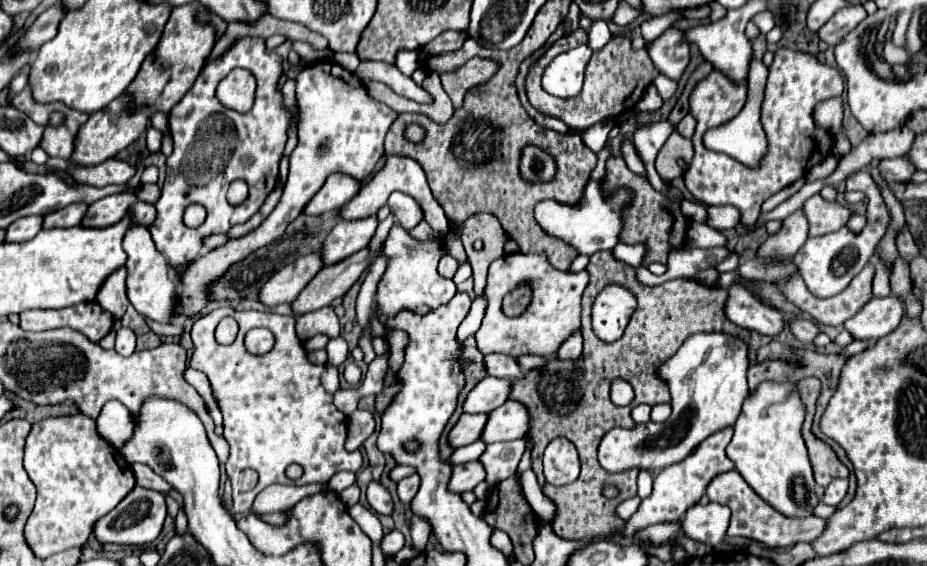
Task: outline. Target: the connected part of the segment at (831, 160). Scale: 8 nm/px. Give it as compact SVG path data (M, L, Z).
M831 153L823 163L817 163L811 171L809 171L809 181L815 181L815 179L825 179L825 177L829 177L835 169L837 169L837 165L839 165L839 157L835 155L835 153Z

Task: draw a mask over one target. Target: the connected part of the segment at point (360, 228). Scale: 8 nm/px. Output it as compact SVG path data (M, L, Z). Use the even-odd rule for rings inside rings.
M377 215L367 219L355 219L355 221L341 221L331 235L327 237L321 253L325 265L339 263L341 259L347 259L349 255L357 253L359 249L367 247L371 237L377 229Z

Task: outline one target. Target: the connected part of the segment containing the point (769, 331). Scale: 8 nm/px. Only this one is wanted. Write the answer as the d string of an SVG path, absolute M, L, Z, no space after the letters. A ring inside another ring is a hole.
M735 281L727 289L725 315L731 323L743 329L759 331L763 335L773 337L783 331L783 315L773 307L767 307L759 299L755 299L755 295L739 281Z

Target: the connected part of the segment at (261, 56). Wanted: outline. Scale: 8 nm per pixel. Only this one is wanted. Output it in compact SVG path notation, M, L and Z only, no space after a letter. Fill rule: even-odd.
M243 37L237 39L219 59L209 61L199 73L195 85L185 93L185 97L171 109L169 127L173 137L173 153L167 157L167 177L163 185L163 195L157 201L157 219L151 225L151 237L159 253L169 259L171 269L179 269L189 261L197 259L203 253L203 241L209 235L227 233L233 225L249 221L265 197L271 193L275 177L279 175L279 161L289 137L291 123L299 123L299 109L283 109L283 95L277 91L279 77L283 75L283 57L277 53L269 53L265 49L263 37ZM233 69L247 69L255 75L257 91L251 113L235 113L225 109L215 97L215 89L219 85L219 75L227 75ZM221 113L233 121L237 143L235 149L221 147L217 143L217 131L225 131L221 127L209 125L209 119ZM245 179L249 183L249 197L245 203L231 207L225 203L225 193L231 181ZM191 203L201 203L207 207L207 219L201 227L189 229L183 225L183 211Z

